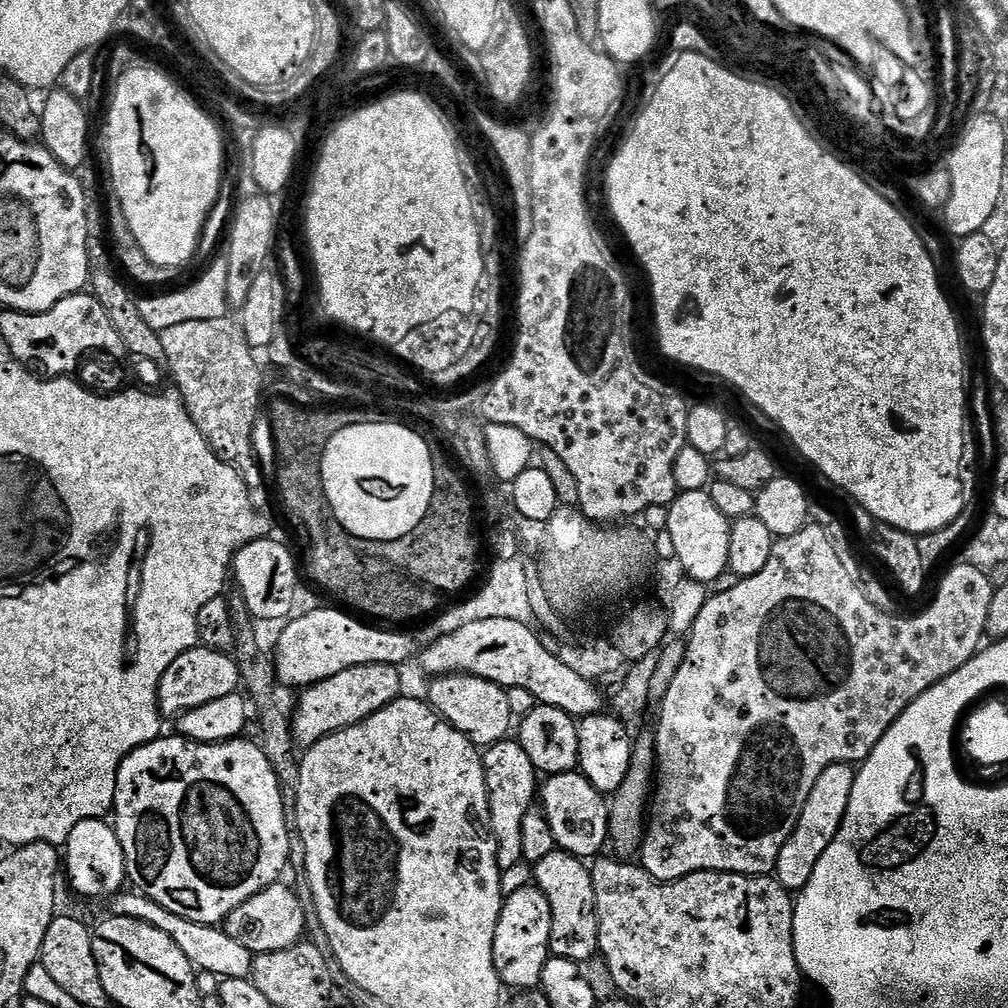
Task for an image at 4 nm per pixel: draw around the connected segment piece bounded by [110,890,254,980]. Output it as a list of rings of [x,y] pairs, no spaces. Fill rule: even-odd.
[[[135,890],[121,891],[111,897],[110,904],[112,904],[111,915],[141,920],[162,930],[162,934],[170,934],[170,938],[174,938],[174,942],[178,942],[178,950],[182,950],[182,954],[186,954],[186,958],[190,958],[192,967],[196,969],[197,973],[208,972],[212,977],[220,980],[233,980],[234,978],[246,980],[251,977],[254,953],[246,950],[246,946],[242,946],[242,942],[234,942],[234,938],[230,938],[230,934],[224,931],[223,927],[190,922],[178,914],[170,914],[170,910],[166,910],[166,906],[158,906],[158,902],[154,902],[149,896]]]

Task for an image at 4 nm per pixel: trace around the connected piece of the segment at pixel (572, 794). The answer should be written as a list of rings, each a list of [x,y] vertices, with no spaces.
[[[573,770],[547,777],[539,789],[538,804],[550,822],[550,830],[554,830],[559,851],[581,858],[596,858],[603,853],[600,851],[608,844],[608,800],[583,772]]]

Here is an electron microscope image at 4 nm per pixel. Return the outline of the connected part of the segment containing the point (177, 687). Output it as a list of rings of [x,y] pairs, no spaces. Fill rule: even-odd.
[[[203,646],[191,648],[174,658],[174,662],[170,662],[170,670],[162,674],[162,682],[158,686],[161,713],[165,717],[179,718],[183,712],[206,706],[206,702],[237,695],[241,684],[239,668],[229,653]]]

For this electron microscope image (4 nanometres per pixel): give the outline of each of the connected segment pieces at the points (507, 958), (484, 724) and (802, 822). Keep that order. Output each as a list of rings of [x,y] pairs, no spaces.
[[[518,888],[505,895],[494,934],[494,966],[505,989],[536,990],[541,987],[546,976],[546,965],[549,963],[547,960],[550,960],[548,943],[551,929],[550,902],[540,888]]]
[[[451,672],[449,676],[438,676],[428,688],[427,703],[436,709],[438,715],[447,720],[462,734],[466,734],[477,746],[496,744],[509,739],[514,728],[514,717],[510,710],[508,693],[499,684],[486,678],[469,676],[467,672]]]
[[[831,764],[826,766],[826,770],[822,770],[822,774],[818,774],[818,782],[814,782],[814,790],[810,790],[810,798],[806,798],[792,833],[786,838],[776,859],[774,878],[789,893],[799,893],[806,882],[810,882],[810,874],[814,874],[818,858],[822,858],[826,846],[834,842],[834,834],[838,834],[840,823],[848,809],[856,773],[857,769],[851,764]]]

